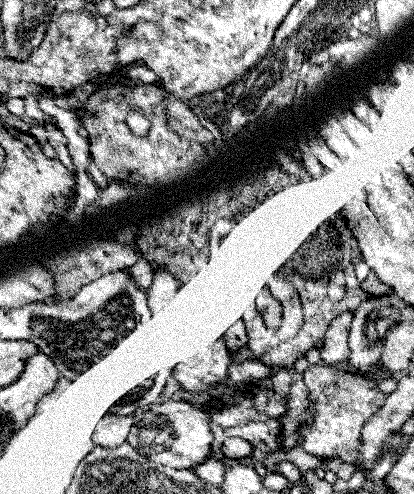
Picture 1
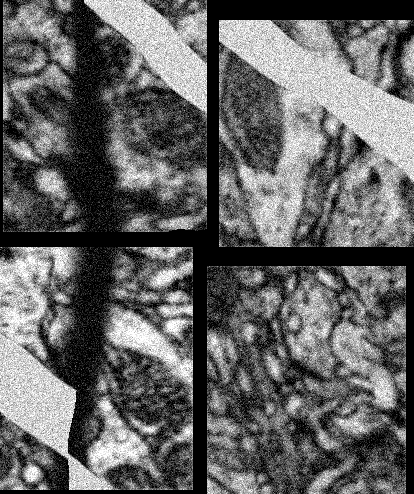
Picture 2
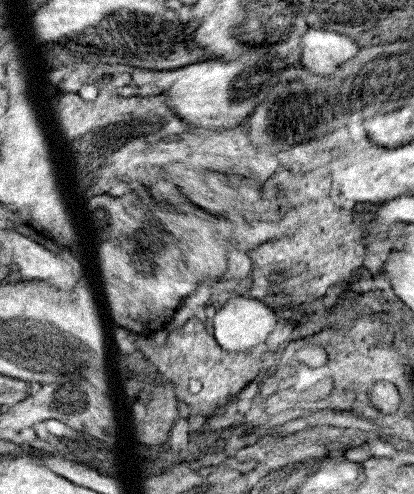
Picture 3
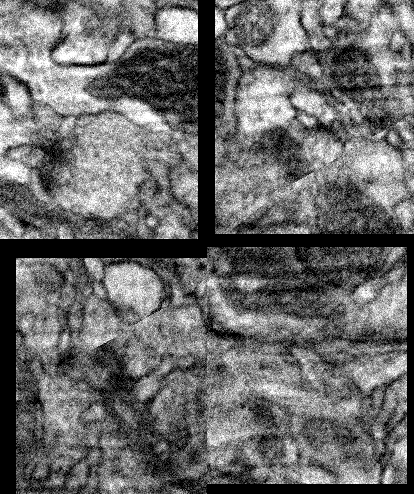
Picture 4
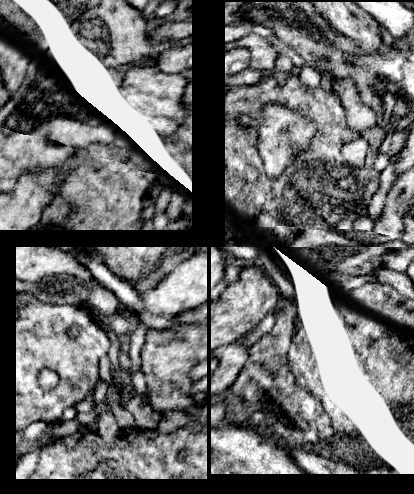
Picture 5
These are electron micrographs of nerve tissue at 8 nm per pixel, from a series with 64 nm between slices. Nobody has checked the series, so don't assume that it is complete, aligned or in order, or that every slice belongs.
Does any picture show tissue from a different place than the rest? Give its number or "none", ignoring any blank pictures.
none

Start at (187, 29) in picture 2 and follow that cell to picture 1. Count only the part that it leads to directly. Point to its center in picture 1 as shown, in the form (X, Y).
(112, 430)

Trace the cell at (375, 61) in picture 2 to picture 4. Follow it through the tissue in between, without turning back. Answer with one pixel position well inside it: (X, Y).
(369, 374)

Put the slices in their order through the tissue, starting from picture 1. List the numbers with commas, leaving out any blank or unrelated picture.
1, 5, 4, 3, 2

